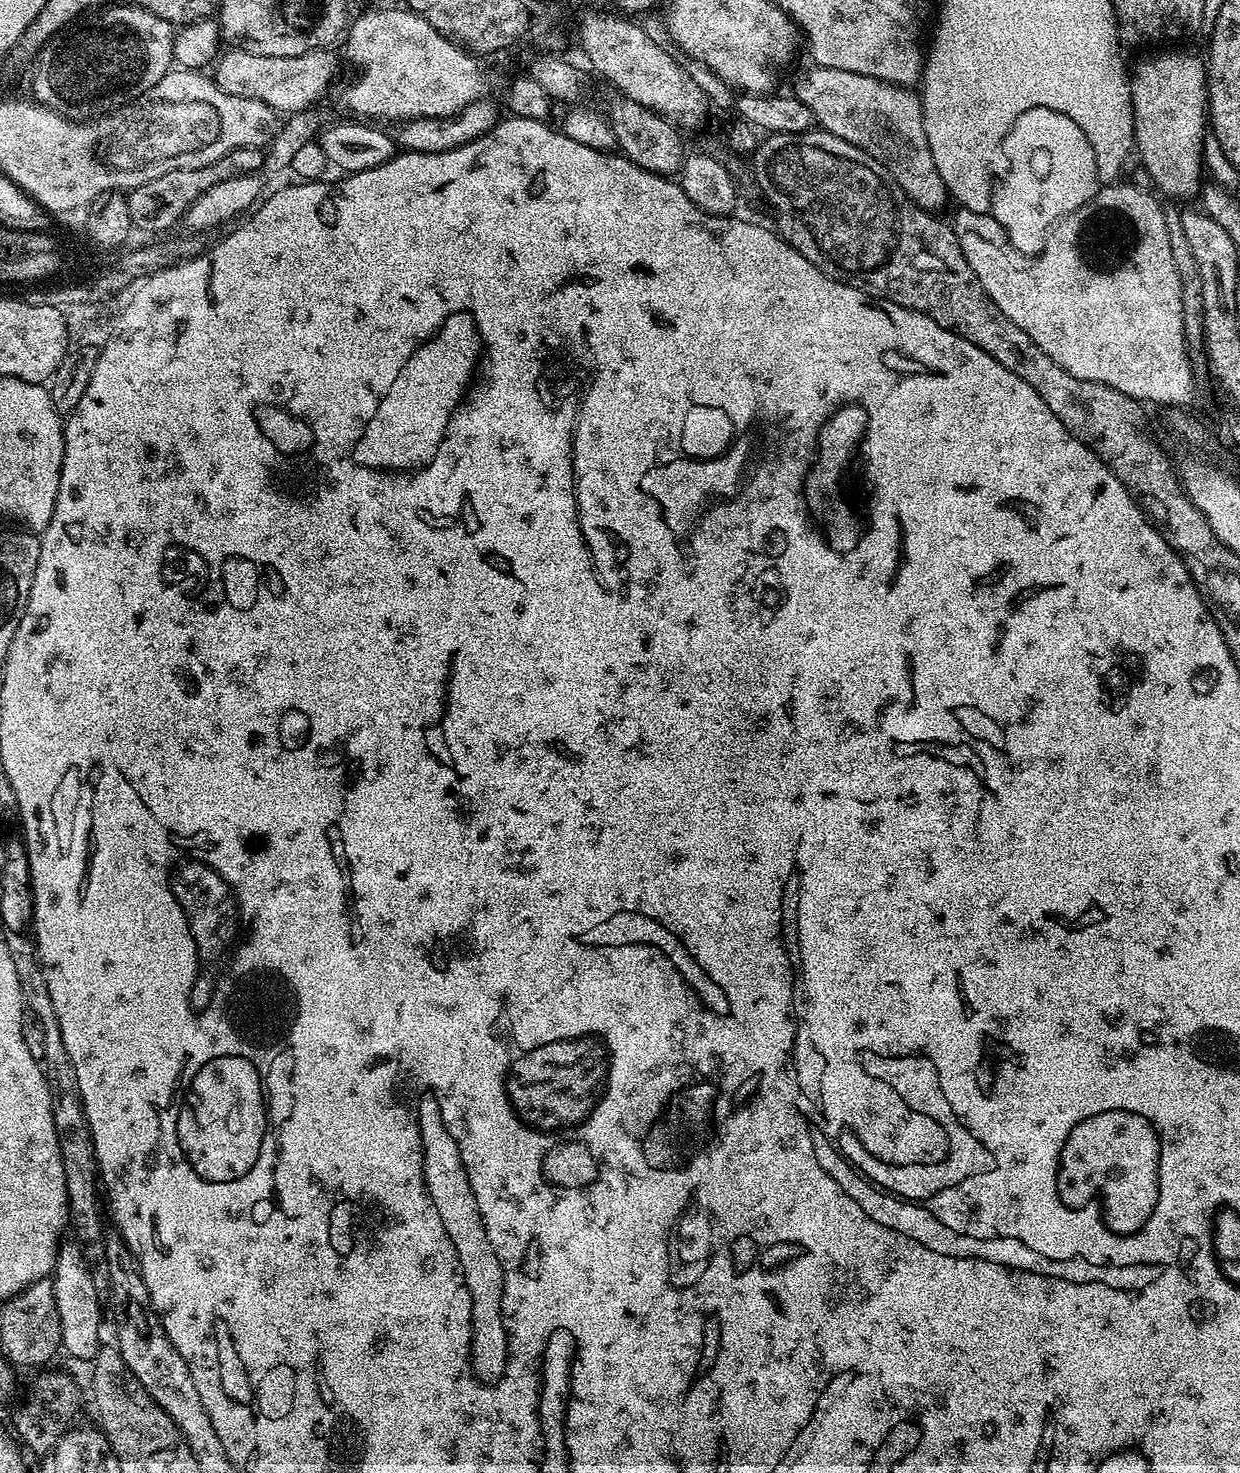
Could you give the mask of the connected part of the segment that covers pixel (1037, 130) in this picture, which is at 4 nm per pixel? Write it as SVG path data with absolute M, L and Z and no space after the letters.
M1031 108L1026 110L1026 114L1018 114L1018 118L1014 122L1014 126L1010 126L1010 130L1004 139L1004 147L1002 149L1002 160L1008 163L1008 169L1004 172L1004 177L995 181L992 189L992 211L991 216L998 222L998 226L1002 226L1002 230L1006 234L1006 238L1010 242L1010 246L1014 246L1014 250L1018 250L1023 256L1035 258L1043 252L1048 244L1048 233L1074 210L1078 210L1086 202L1090 202L1090 198L1094 198L1098 189L1101 187L1100 167L1096 164L1096 155L1090 146L1090 142L1084 136L1082 126L1074 126L1071 122L1058 115L1054 110L1049 108Z

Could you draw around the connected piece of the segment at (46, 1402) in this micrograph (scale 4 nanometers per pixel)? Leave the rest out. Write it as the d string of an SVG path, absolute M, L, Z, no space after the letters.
M48 1370L41 1371L41 1376L36 1376L29 1382L28 1389L24 1392L24 1401L17 1406L12 1424L10 1423L15 1439L25 1449L28 1447L32 1452L44 1454L51 1453L61 1436L77 1423L76 1415L80 1412L79 1386L64 1372L46 1371Z

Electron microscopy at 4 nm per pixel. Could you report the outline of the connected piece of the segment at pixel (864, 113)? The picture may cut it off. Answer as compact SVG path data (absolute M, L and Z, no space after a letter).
M808 66L796 76L794 94L803 104L810 106L816 124L823 131L834 134L854 146L858 146L872 160L884 165L892 175L892 181L927 212L939 213L939 208L950 204L946 182L938 174L936 156L930 154L930 142L926 142L924 106L919 95L911 87L887 84L866 74L854 74L850 70Z

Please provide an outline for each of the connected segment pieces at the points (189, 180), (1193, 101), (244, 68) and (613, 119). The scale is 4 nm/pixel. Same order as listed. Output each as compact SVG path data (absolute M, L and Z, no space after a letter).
M239 148L230 154L226 154L222 158L218 158L218 162L214 162L205 168L191 168L190 170L170 170L170 174L162 174L162 178L154 178L154 182L146 182L142 186L131 189L127 193L128 209L130 210L130 218L133 225L137 229L140 228L144 232L160 232L156 234L164 234L167 228L172 228L175 224L179 225L184 218L184 211L189 208L206 190L210 190L216 183L222 182L224 179L230 179L237 176L237 173L255 173L257 170L263 169L265 153L258 148Z
M1168 50L1166 52L1160 52L1154 54L1142 61L1140 61L1134 68L1132 68L1132 77L1130 80L1131 92L1132 92L1132 109L1134 110L1135 120L1135 151L1137 157L1140 156L1142 164L1153 182L1158 186L1159 190L1164 192L1172 200L1180 202L1188 202L1190 198L1195 199L1202 187L1202 179L1200 180L1200 174L1203 175L1203 154L1204 154L1204 139L1208 135L1208 115L1207 115L1207 99L1209 97L1207 87L1207 63L1205 59L1200 55L1192 54L1186 50Z
M316 48L312 52L286 58L263 56L243 50L228 51L232 52L224 52L214 64L214 79L219 88L226 94L260 100L280 114L317 107L323 101L320 99L327 94L328 87L335 82L336 71L340 68L335 54L328 48Z
M617 92L610 93L604 114L615 136L617 149L621 155L635 165L651 173L672 176L682 167L686 149L679 129L671 121L657 115L640 103L634 102Z

